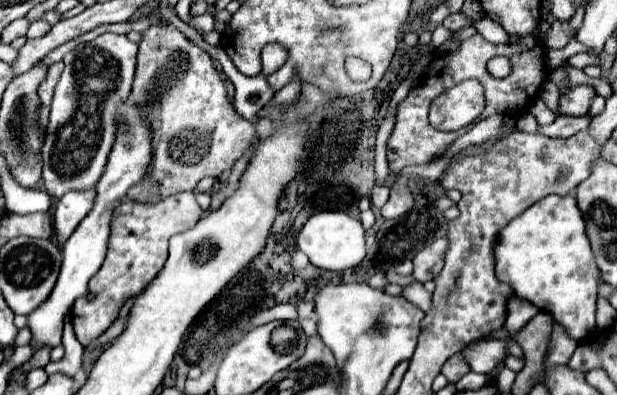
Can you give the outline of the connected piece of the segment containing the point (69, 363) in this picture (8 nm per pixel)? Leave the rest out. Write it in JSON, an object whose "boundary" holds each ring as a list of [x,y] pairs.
{"boundary":[[[67,317],[64,322],[62,344],[64,346],[64,356],[57,363],[49,363],[45,367],[45,371],[49,375],[53,373],[67,373],[67,377],[75,377],[75,373],[81,369],[82,357],[84,347],[77,340],[73,326],[71,323],[71,317]]]}

